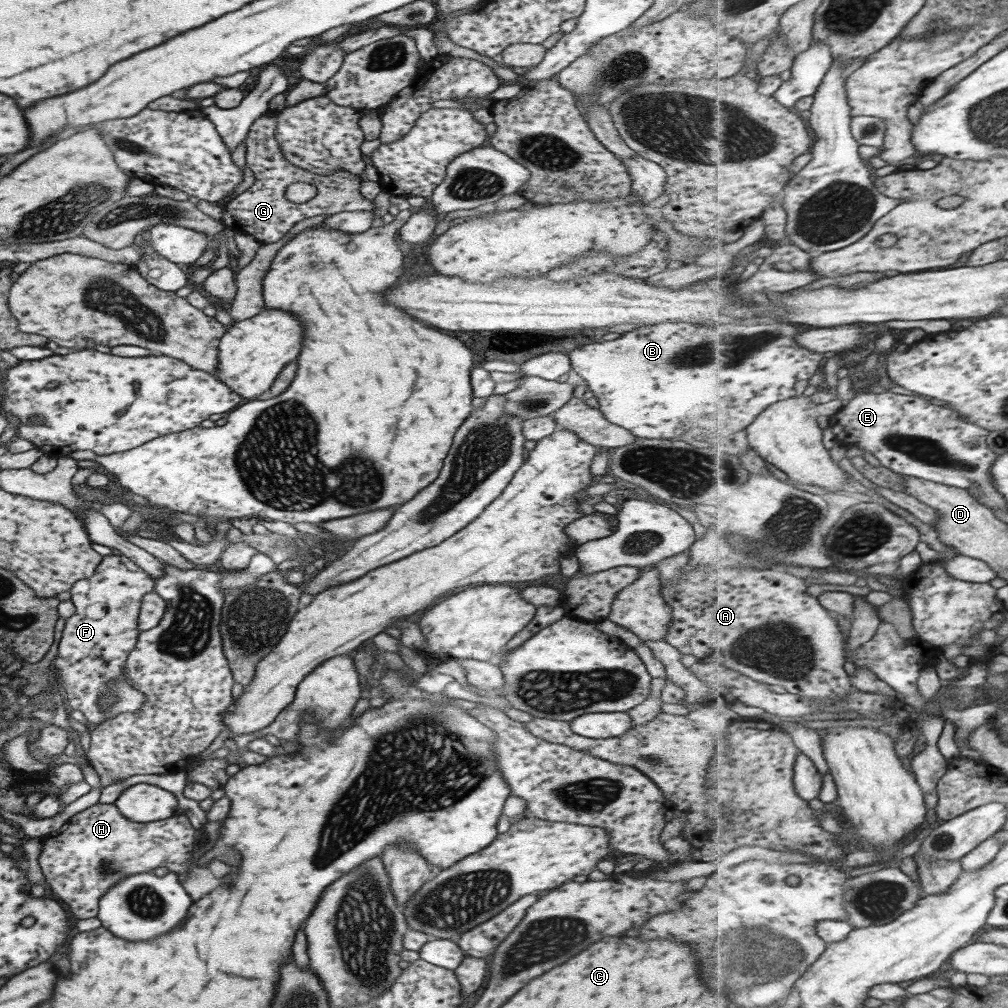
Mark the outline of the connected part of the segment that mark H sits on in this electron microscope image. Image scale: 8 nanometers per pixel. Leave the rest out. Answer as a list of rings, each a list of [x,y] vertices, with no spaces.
[[[95,803],[81,812],[70,816],[57,830],[41,839],[42,847],[37,862],[49,884],[49,890],[59,898],[65,908],[77,919],[93,918],[98,913],[98,900],[109,890],[109,886],[117,884],[121,878],[150,872],[154,868],[167,868],[179,878],[183,878],[187,871],[195,866],[195,828],[191,826],[184,813],[173,814],[169,818],[148,823],[134,823],[127,820],[111,804]]]

